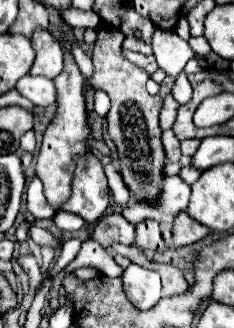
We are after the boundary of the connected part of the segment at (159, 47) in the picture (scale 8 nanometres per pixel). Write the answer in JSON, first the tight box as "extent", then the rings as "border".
{"extent":[153,28,201,78],"border":[[[157,28],[153,34],[153,54],[159,68],[173,78],[179,76],[189,60],[201,60],[201,56],[185,40],[181,40],[175,32],[165,32],[161,28]]]}

